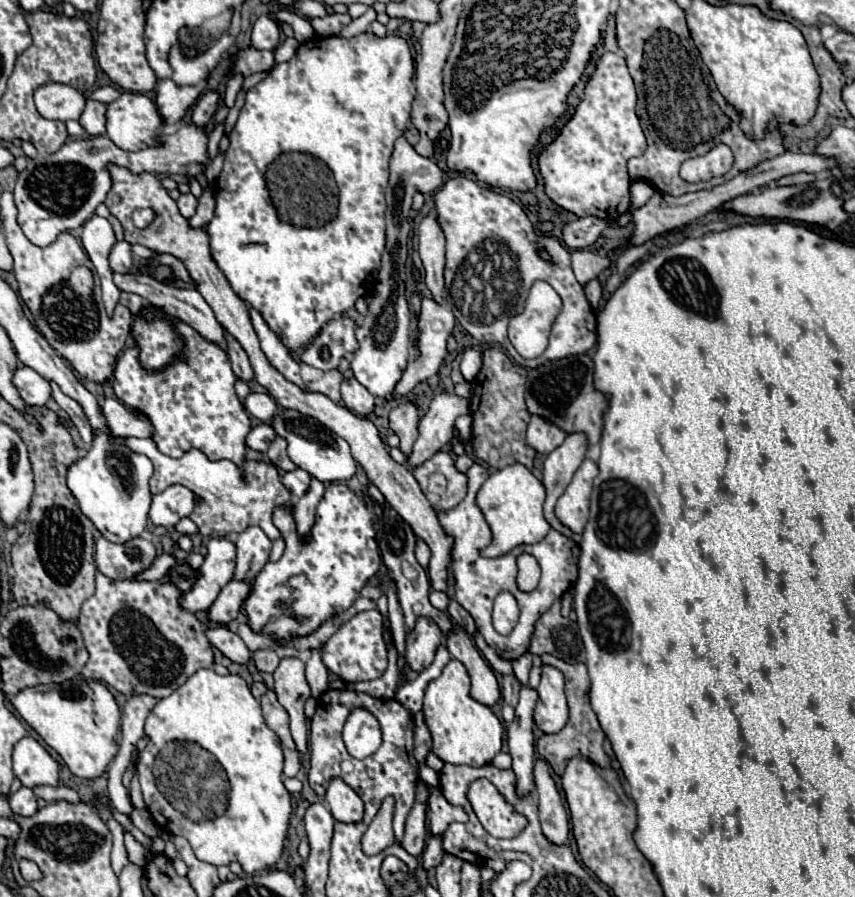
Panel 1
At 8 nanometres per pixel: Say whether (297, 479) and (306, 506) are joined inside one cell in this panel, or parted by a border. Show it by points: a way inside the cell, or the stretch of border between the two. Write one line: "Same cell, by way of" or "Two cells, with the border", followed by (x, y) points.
Two cells, with the border (294, 499), (301, 498), (304, 494), (306, 494), (310, 487), (311, 477)

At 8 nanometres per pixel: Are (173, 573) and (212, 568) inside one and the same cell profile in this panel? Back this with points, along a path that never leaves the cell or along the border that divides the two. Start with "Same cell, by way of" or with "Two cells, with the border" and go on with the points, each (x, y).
Two cells, with the border (183, 593), (190, 592), (190, 590), (192, 590), (194, 584), (196, 583), (196, 580), (199, 578), (199, 569)

